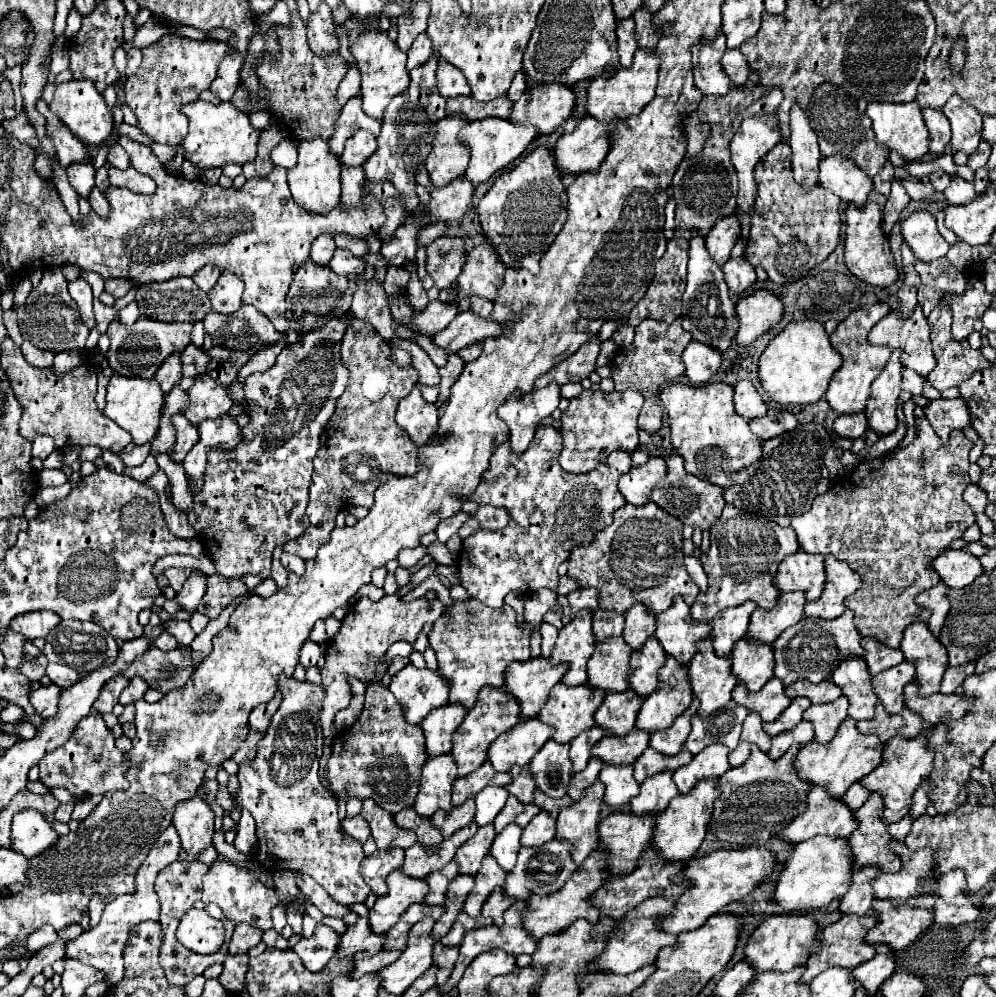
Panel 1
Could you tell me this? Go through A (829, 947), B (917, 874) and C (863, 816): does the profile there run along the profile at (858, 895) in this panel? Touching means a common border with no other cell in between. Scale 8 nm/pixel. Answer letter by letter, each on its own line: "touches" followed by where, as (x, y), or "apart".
A: touches (855, 914)
B: touches (870, 884)
C: touches (872, 864)

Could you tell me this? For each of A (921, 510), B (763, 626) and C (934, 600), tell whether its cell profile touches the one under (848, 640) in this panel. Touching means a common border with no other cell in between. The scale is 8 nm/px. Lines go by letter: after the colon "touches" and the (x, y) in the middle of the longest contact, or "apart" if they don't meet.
A: touches (854, 622)
B: touches (787, 629)
C: apart

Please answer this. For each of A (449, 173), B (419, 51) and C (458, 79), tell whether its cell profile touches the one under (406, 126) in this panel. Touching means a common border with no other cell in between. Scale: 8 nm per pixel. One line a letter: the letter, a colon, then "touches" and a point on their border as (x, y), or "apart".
A: touches (432, 141)
B: touches (422, 64)
C: touches (435, 81)

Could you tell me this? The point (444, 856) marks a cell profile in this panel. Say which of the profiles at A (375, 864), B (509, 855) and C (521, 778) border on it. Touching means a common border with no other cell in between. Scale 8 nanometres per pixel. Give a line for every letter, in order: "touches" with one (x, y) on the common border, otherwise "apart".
A: touches (403, 859)
B: apart
C: apart

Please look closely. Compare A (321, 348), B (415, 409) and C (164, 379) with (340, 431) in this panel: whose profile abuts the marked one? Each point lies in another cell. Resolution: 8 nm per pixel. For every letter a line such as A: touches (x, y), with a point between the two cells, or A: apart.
A: touches (347, 379)
B: touches (399, 425)
C: apart

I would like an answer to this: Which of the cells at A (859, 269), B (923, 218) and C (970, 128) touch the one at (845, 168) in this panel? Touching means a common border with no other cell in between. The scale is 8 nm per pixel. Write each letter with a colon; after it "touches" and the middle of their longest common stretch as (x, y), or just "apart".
A: touches (857, 206)
B: apart
C: apart

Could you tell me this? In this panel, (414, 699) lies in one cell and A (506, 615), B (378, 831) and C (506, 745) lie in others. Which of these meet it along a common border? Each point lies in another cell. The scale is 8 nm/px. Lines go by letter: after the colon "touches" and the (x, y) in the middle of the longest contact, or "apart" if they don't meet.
A: touches (445, 680)
B: apart
C: apart

